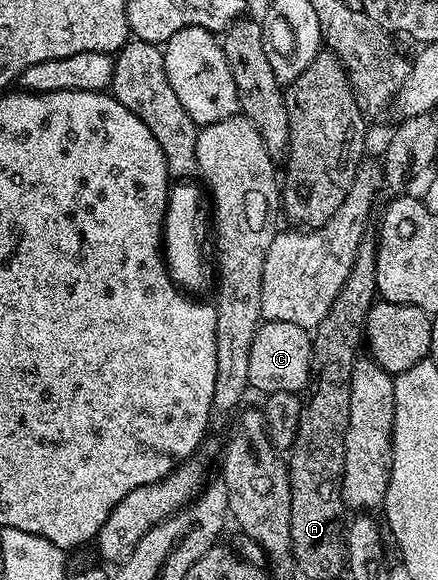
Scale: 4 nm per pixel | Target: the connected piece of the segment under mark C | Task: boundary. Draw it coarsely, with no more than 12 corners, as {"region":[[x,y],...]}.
{"region":[[259,324],[250,387],[262,395],[308,384],[311,332]]}

